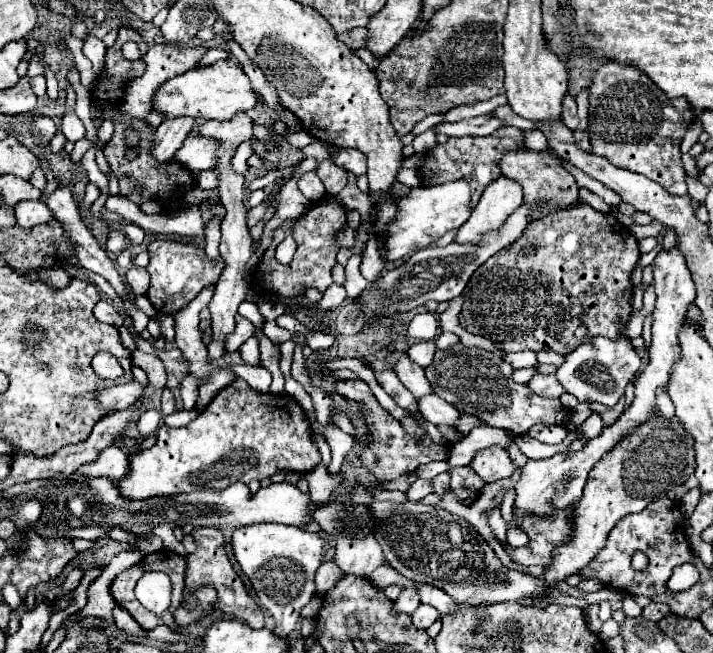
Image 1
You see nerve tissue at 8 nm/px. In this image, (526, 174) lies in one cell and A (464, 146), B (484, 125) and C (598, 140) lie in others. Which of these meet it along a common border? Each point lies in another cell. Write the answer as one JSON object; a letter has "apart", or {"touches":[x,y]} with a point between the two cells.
{"A":{"touches":[505,154]},"B":"apart","C":"apart"}

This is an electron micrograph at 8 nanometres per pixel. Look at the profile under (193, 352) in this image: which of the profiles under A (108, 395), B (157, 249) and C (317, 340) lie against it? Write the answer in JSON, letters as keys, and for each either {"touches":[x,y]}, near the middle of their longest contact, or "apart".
{"A":"apart","B":{"touches":[193,299]},"C":"apart"}

